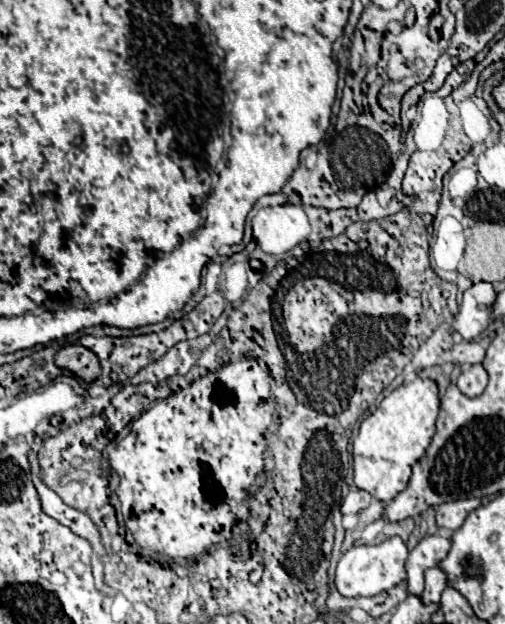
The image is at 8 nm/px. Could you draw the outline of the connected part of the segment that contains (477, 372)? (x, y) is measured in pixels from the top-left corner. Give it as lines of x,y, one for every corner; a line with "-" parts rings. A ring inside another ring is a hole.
468,365
462,369
456,385
466,397
478,397
488,383
488,373
482,365

